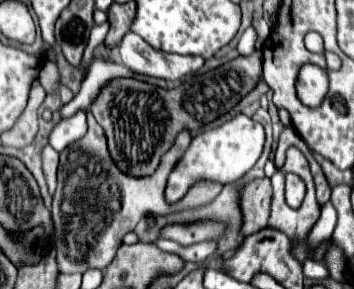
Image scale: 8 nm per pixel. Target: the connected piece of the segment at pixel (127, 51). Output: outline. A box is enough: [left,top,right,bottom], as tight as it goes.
[116,33,204,81]

